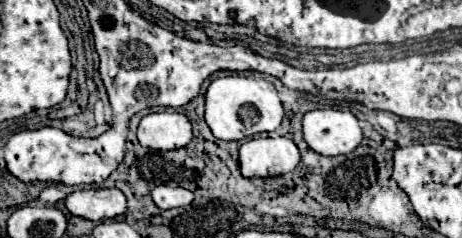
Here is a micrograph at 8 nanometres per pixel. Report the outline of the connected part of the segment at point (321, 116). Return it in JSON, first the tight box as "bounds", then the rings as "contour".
{"bounds":[303,110,361,155],"contour":[[[311,110],[303,116],[303,138],[317,154],[345,155],[361,144],[361,126],[351,112]]]}

